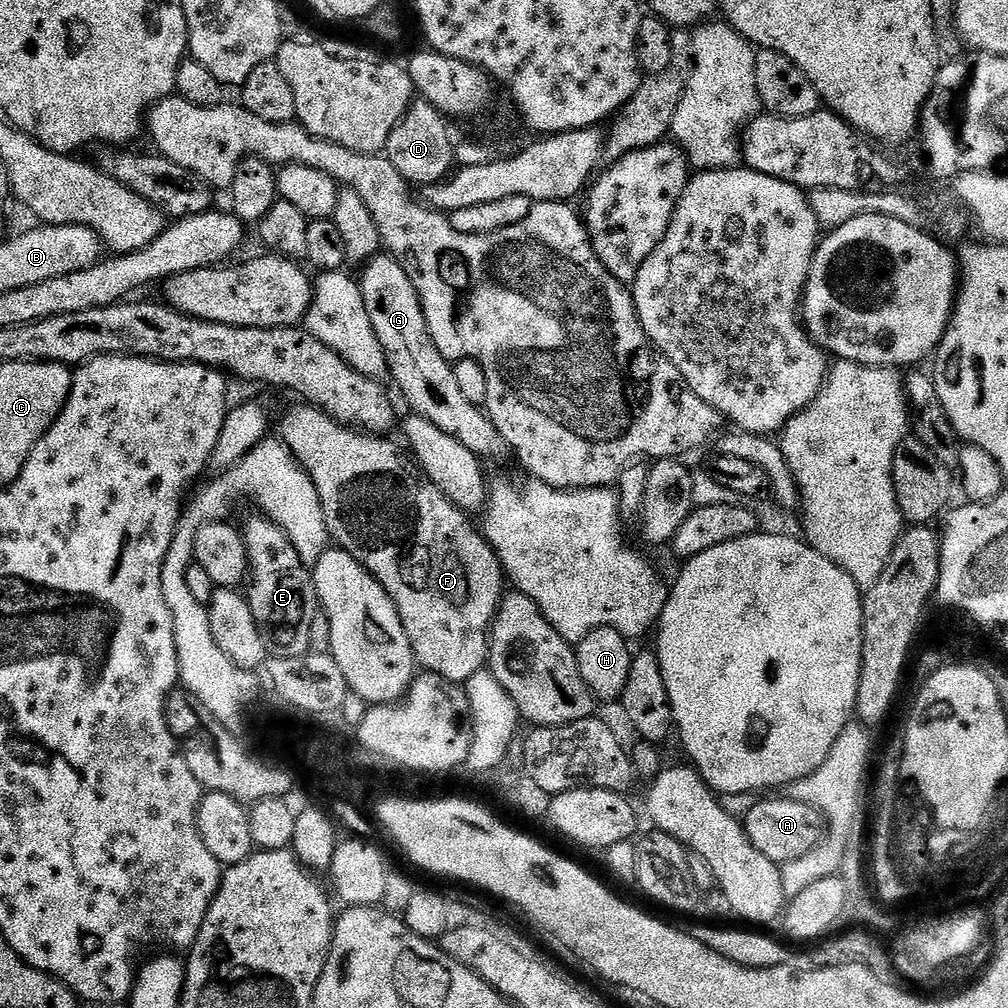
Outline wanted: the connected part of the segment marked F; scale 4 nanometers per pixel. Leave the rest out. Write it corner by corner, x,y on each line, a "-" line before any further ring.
300,402
297,408
292,408
280,420
279,439
292,453
294,458
304,467
308,477
314,482
318,490
318,498
322,502
322,514
326,518
329,537
334,541
335,547
343,548
349,552
353,558
364,565
364,569
374,577
386,590
386,594
394,602
394,606
400,615
402,626
406,630
406,638
412,647
412,655
415,656
417,665
425,672
438,674
442,679
450,681
452,684
463,685
472,675
486,668
488,663
488,641
492,631
492,619
496,616
496,611
500,608
500,601
506,595
506,577
504,568
500,564
500,559
496,557
496,550
488,545
484,539
483,531
471,524
469,513
463,512
461,508
456,508
449,500
432,485
427,478
422,479
422,473
415,463
407,455
396,449
392,438
385,438
383,435
369,434
364,430
357,430
355,427
348,427
347,424
340,424
332,416
320,408
309,406

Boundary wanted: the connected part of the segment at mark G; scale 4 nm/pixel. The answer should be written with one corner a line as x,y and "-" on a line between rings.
377,254
363,265
362,271
364,273
358,276
358,283
362,302
366,302
366,314
370,314
374,334
378,334
378,342
382,342
390,380
400,387
405,402
412,407
411,411
434,422
434,426
450,434
450,438
458,438
466,450
485,461
496,460
503,452
507,453
508,443
502,434
498,434
487,411
464,397
458,387
458,378
454,378
452,364
438,354
438,346
434,346
434,338
430,338
430,330
426,326
426,314
422,310
418,290
414,290
414,282
410,282
406,270
402,270
392,256

